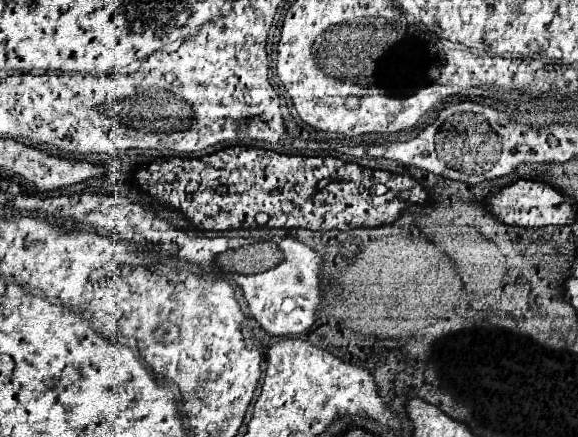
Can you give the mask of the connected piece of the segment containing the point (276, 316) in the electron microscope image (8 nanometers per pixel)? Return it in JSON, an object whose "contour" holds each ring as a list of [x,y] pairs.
{"contour":[[[293,238],[277,240],[277,244],[285,254],[285,260],[281,264],[277,264],[267,272],[233,276],[233,282],[243,290],[251,316],[261,324],[261,328],[269,336],[295,336],[311,328],[311,324],[315,322],[315,308],[321,302],[321,280],[319,280],[321,256]]]}

